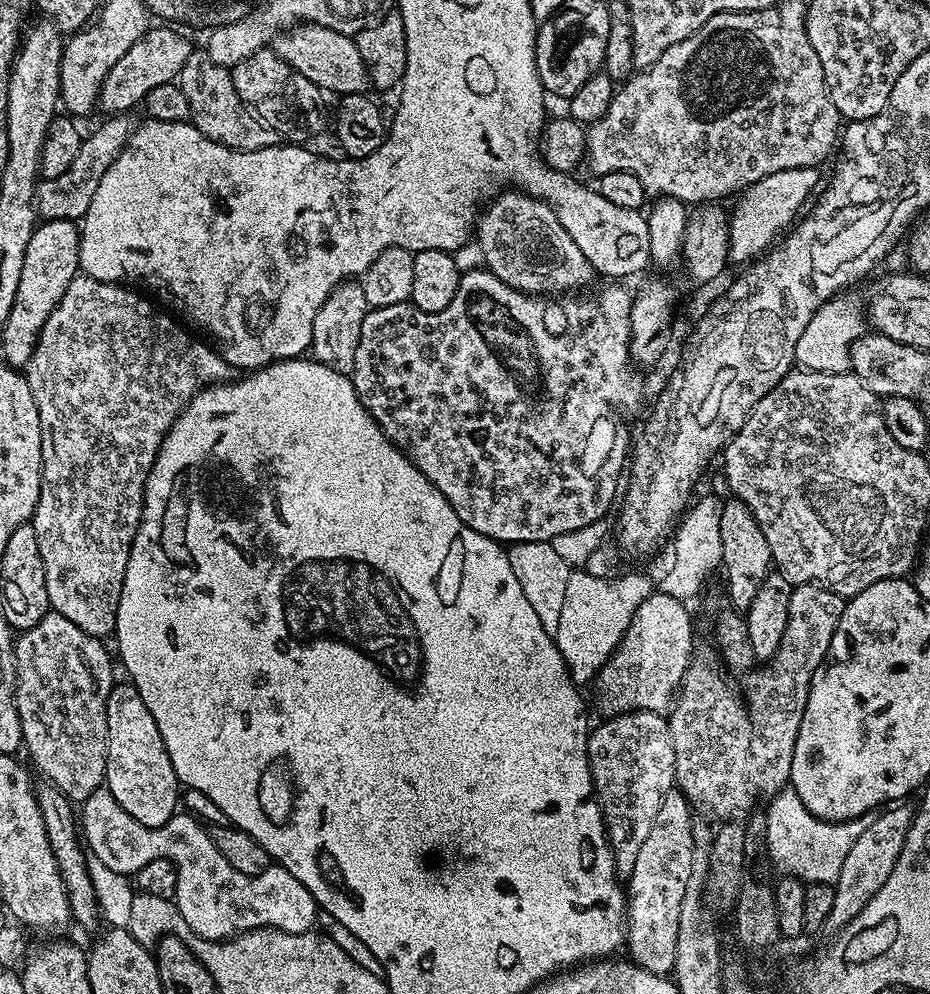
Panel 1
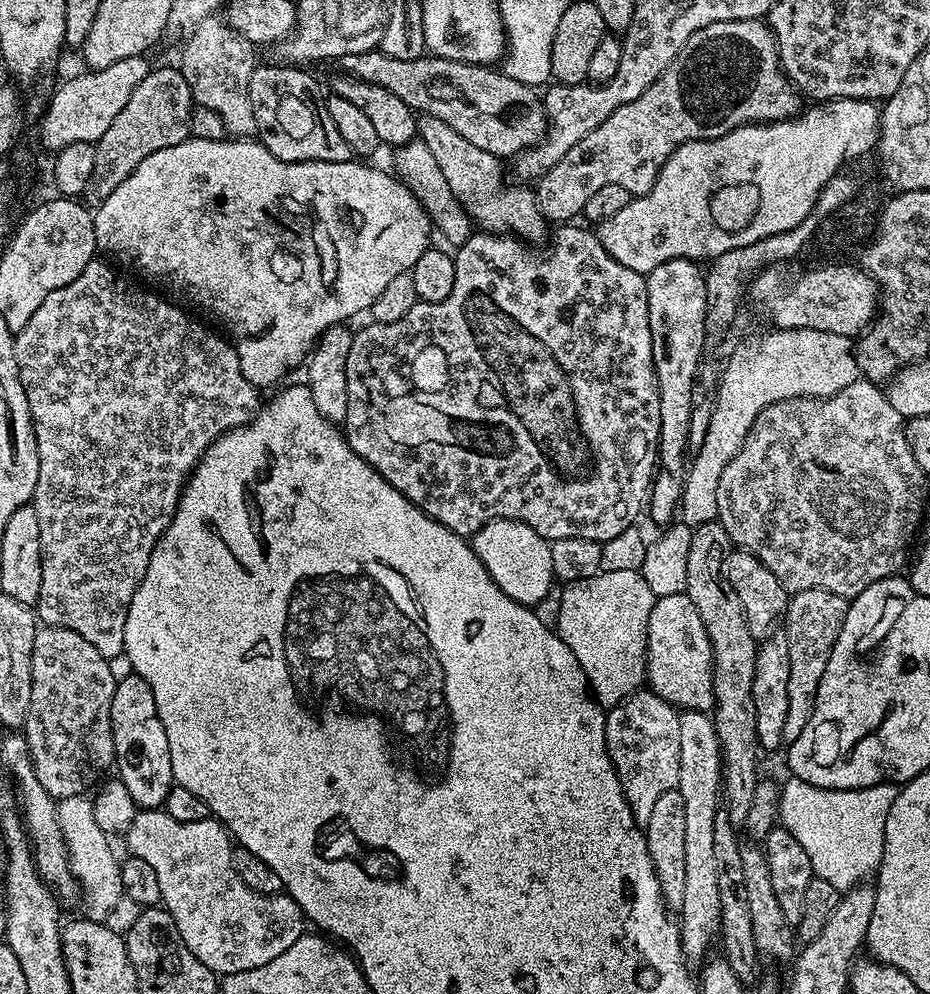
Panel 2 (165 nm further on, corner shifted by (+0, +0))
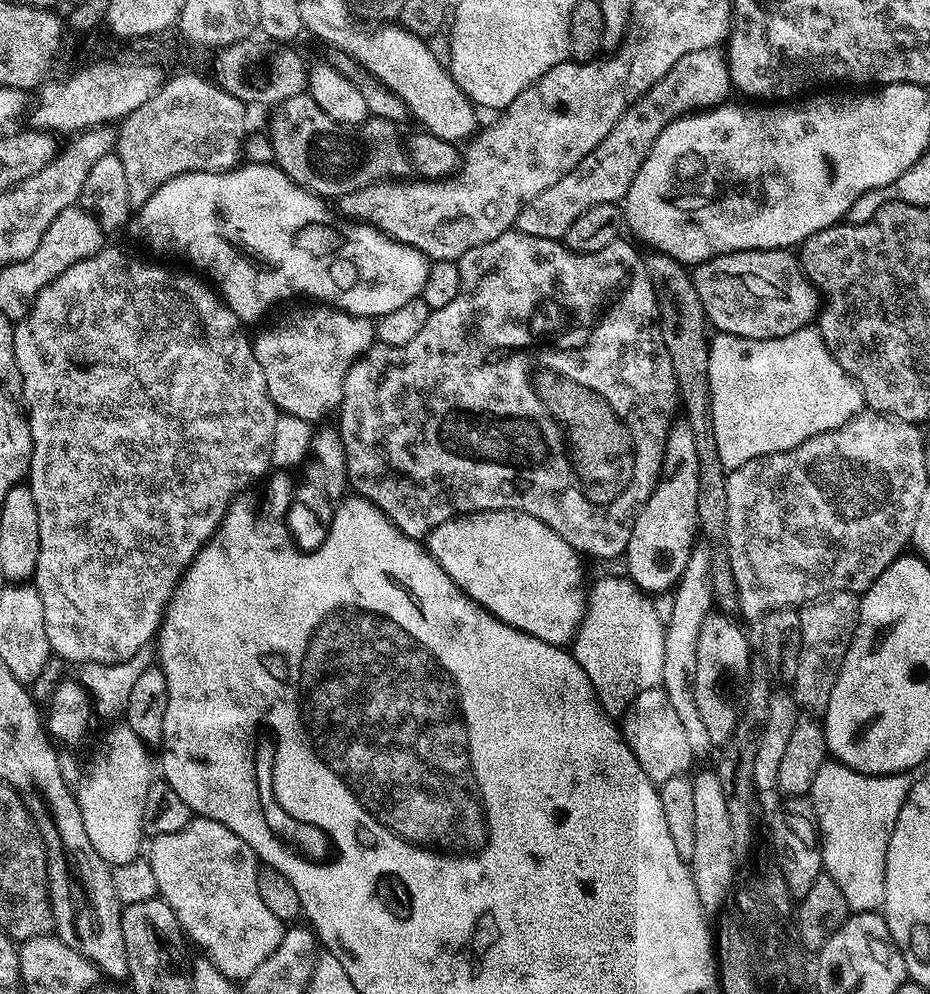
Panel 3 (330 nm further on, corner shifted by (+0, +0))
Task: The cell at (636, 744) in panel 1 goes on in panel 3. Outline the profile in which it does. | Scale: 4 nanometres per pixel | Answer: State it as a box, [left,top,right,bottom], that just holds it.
[622,687,694,786]

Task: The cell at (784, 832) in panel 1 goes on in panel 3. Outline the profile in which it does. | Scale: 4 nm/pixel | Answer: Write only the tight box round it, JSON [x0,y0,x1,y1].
[810,759,913,913]

